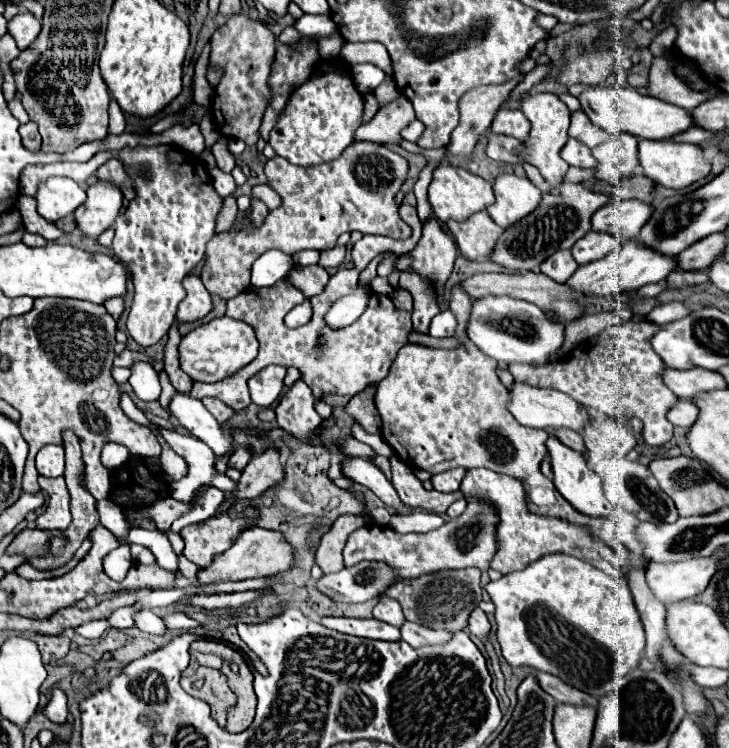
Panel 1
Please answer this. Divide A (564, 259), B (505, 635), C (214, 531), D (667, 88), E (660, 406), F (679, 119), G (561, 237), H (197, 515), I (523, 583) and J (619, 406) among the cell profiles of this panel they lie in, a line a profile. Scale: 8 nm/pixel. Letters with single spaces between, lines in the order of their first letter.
A
B I
C
D
E J
F
G
H

